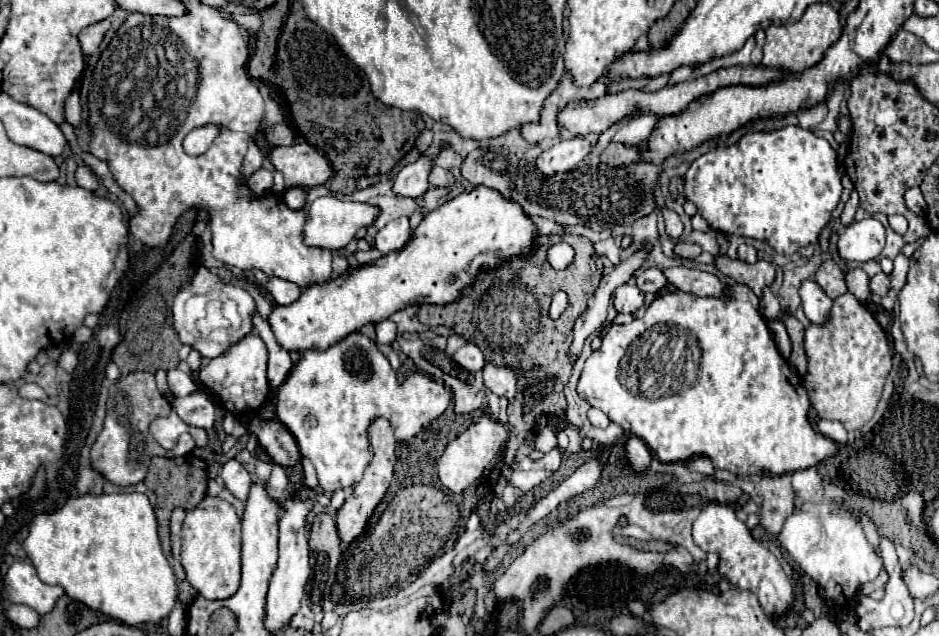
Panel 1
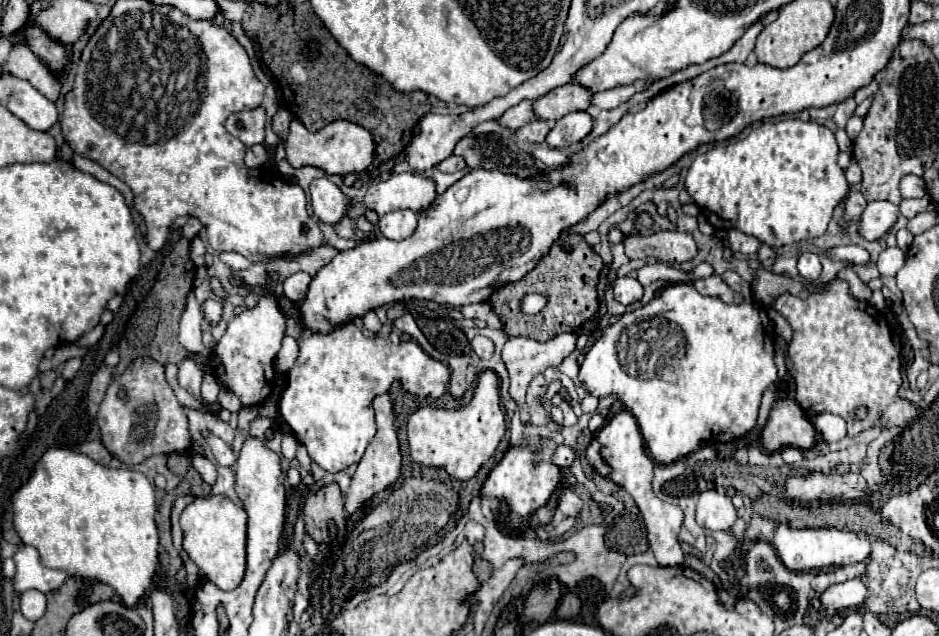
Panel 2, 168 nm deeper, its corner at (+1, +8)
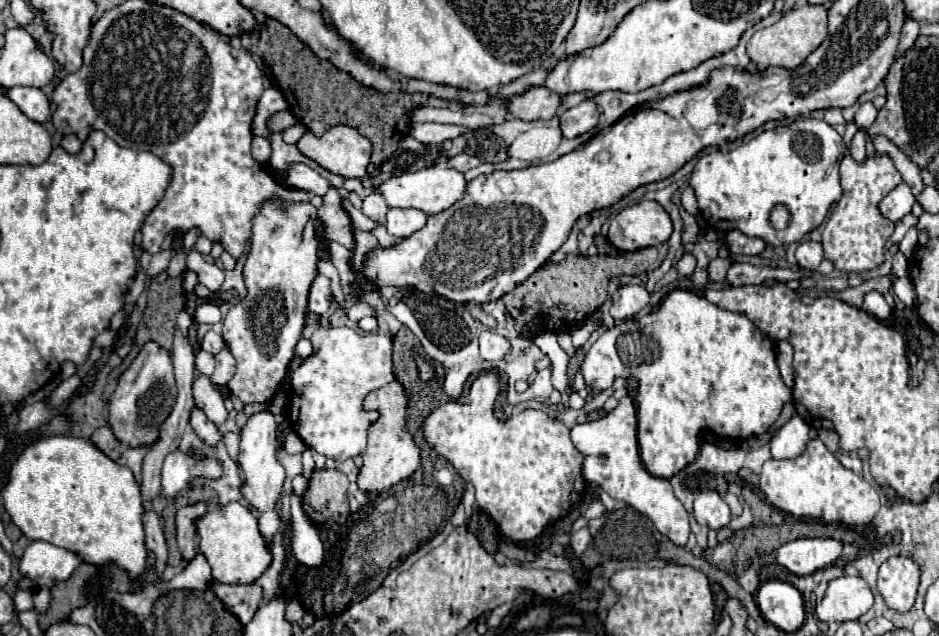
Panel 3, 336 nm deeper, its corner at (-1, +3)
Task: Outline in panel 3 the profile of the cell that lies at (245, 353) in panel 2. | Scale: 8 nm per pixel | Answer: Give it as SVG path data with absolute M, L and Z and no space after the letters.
M265 204L253 220L251 252L243 266L249 292L223 320L223 340L237 360L237 372L227 386L243 404L269 402L293 360L293 348L305 326L307 290L317 274L319 246L317 208L311 204L293 204L285 212L277 204Z

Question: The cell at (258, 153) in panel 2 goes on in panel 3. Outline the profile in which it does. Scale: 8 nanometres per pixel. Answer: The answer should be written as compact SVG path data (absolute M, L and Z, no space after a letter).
M253 138L251 156L253 156L259 164L269 162L269 156L271 156L271 146L269 146L269 140L267 140L267 138Z

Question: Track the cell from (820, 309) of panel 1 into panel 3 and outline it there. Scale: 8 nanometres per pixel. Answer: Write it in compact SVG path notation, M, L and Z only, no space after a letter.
M801 242L795 258L803 270L817 270L823 260L823 248L817 242Z

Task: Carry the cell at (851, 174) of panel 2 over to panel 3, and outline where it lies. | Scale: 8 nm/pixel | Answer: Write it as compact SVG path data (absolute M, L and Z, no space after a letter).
M859 130L851 142L851 148L849 148L849 154L859 162L865 160L865 144L867 144L867 132Z

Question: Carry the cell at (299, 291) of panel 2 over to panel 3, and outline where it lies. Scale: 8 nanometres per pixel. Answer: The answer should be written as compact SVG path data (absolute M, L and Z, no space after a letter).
M321 274L315 276L315 280L309 286L307 300L309 300L309 304L307 304L309 306L309 312L315 312L315 314L323 316L329 310L331 300L333 300L331 288L329 288L329 278L325 278Z

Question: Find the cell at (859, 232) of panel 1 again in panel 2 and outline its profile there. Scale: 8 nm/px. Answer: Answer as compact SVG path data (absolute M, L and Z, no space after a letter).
M871 201L867 203L861 215L861 233L865 239L879 239L885 231L893 227L899 217L899 205L889 201Z

